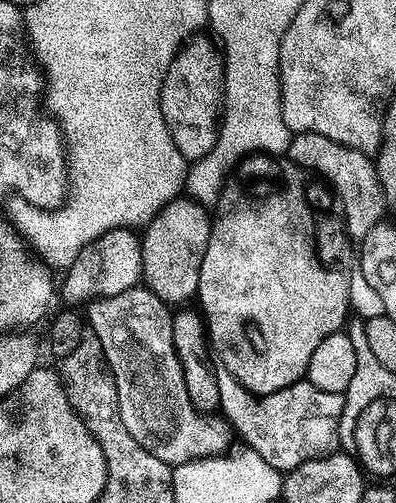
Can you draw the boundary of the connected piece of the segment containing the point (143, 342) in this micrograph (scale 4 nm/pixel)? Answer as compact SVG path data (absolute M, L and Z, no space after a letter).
M138 285L127 289L118 295L112 295L106 299L95 299L88 304L89 315L87 314L88 330L95 337L99 337L99 345L103 345L103 353L105 360L109 366L109 371L113 374L115 381L115 389L119 397L119 413L123 417L123 425L127 425L127 433L131 433L131 437L135 437L135 441L139 441L139 445L143 445L143 449L147 449L147 453L151 453L155 457L159 457L159 461L170 465L179 463L189 463L192 459L208 459L211 455L222 454L226 450L225 447L229 443L229 435L231 439L231 428L224 418L221 417L204 417L201 416L197 409L193 406L189 394L187 393L187 385L183 377L183 369L181 363L177 360L175 353L175 345L173 344L173 316L174 312L171 310L170 304L165 303L159 297L155 297L155 293L151 293L148 287Z

